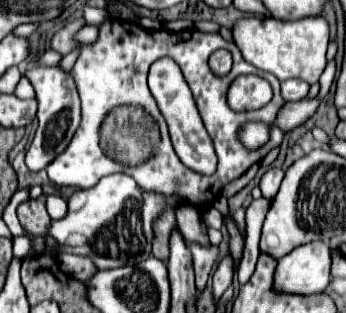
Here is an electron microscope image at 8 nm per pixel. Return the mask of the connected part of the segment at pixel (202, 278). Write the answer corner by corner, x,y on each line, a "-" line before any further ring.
187,241
187,247
189,247
191,253
193,253
195,281
197,281
197,287
199,287
199,289
205,289
207,277
209,277
211,267
213,267
213,261
217,259
217,247
203,249
203,247
199,247
199,245
195,245
195,243
189,243
189,241

